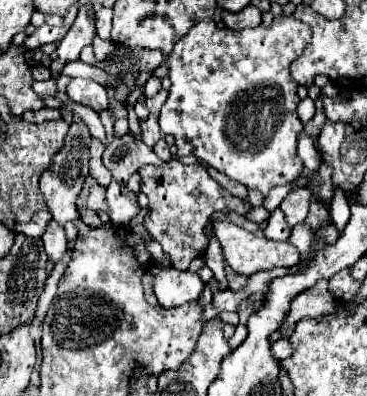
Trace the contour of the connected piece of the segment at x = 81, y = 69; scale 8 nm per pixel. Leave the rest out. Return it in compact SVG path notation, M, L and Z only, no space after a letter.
M76 60L76 62L68 62L68 64L60 70L60 74L70 76L70 78L74 78L74 76L92 78L92 80L96 80L96 82L104 84L104 86L114 84L114 80L112 80L112 78L108 78L108 74L106 74L106 72L102 72L102 70L100 70L100 68L96 68L96 66L84 64L84 62L80 62L80 60Z

